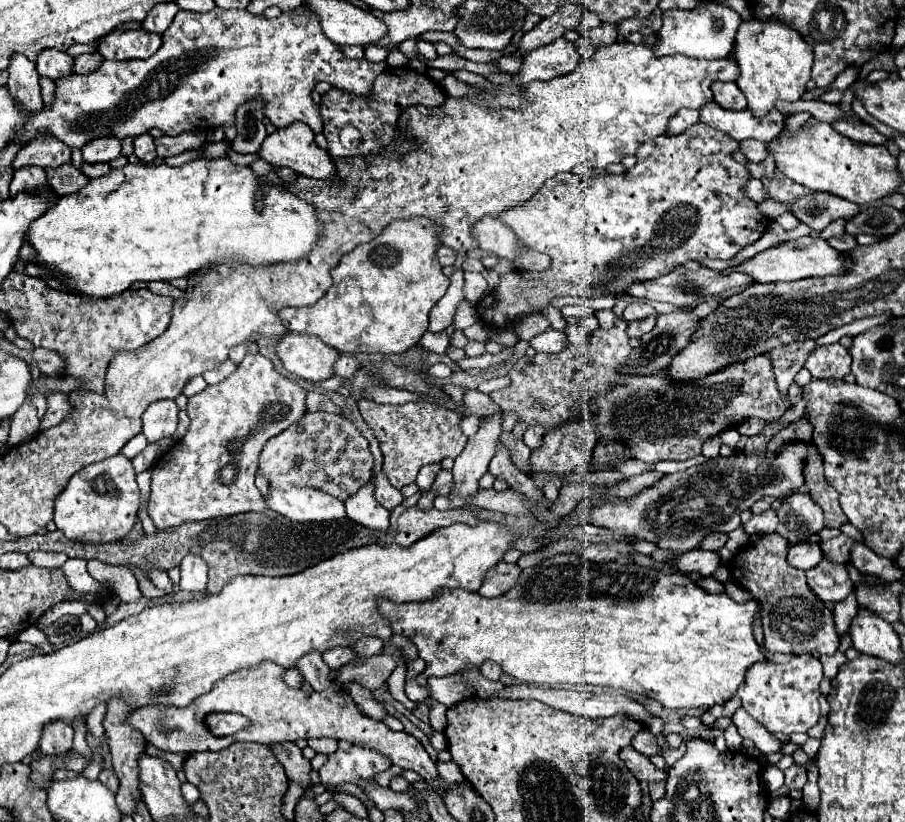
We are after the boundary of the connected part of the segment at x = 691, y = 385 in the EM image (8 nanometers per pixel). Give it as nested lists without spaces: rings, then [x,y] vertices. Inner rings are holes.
[[[600,310],[596,318],[600,328],[590,336],[588,344],[568,344],[558,354],[518,358],[510,370],[512,384],[492,392],[490,398],[502,410],[516,410],[518,418],[528,426],[544,424],[546,430],[566,422],[574,408],[588,412],[592,406],[598,414],[598,440],[620,438],[632,446],[632,458],[642,462],[694,458],[708,438],[718,436],[726,428],[734,428],[748,418],[774,422],[790,408],[790,400],[778,394],[772,360],[764,354],[748,362],[736,362],[736,366],[728,366],[708,378],[700,378],[700,382],[688,382],[684,386],[672,386],[664,370],[620,382],[618,372],[624,368],[626,356],[632,350],[626,334],[628,324],[612,310]]]

